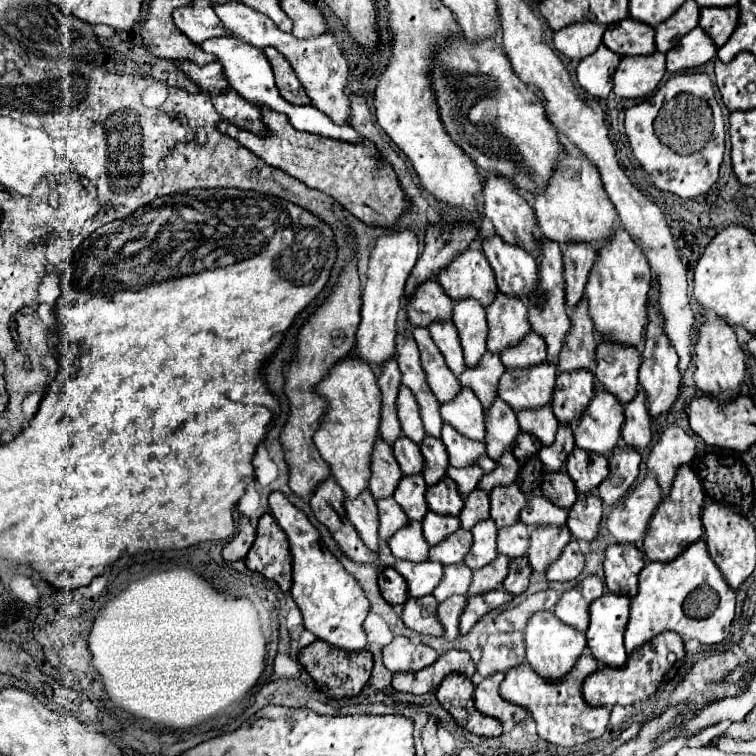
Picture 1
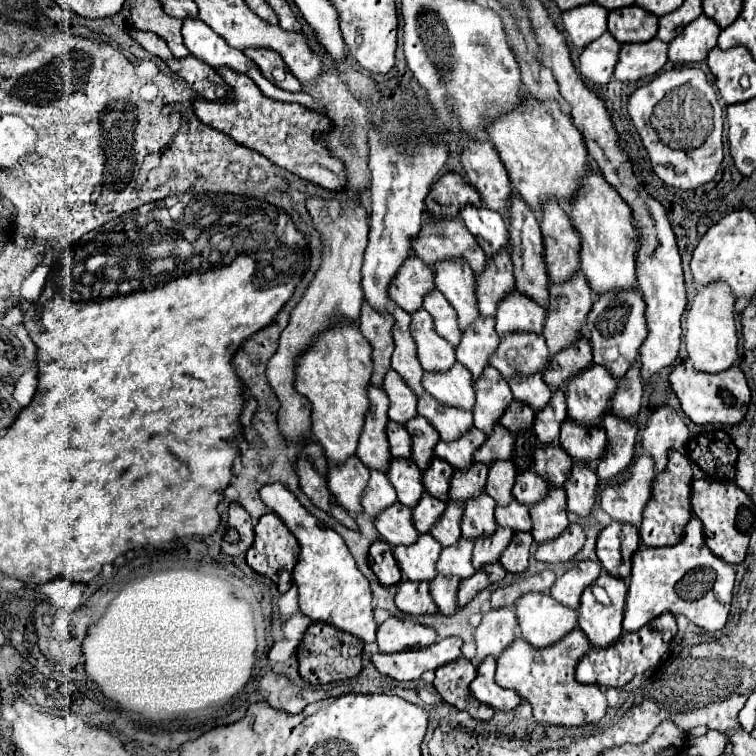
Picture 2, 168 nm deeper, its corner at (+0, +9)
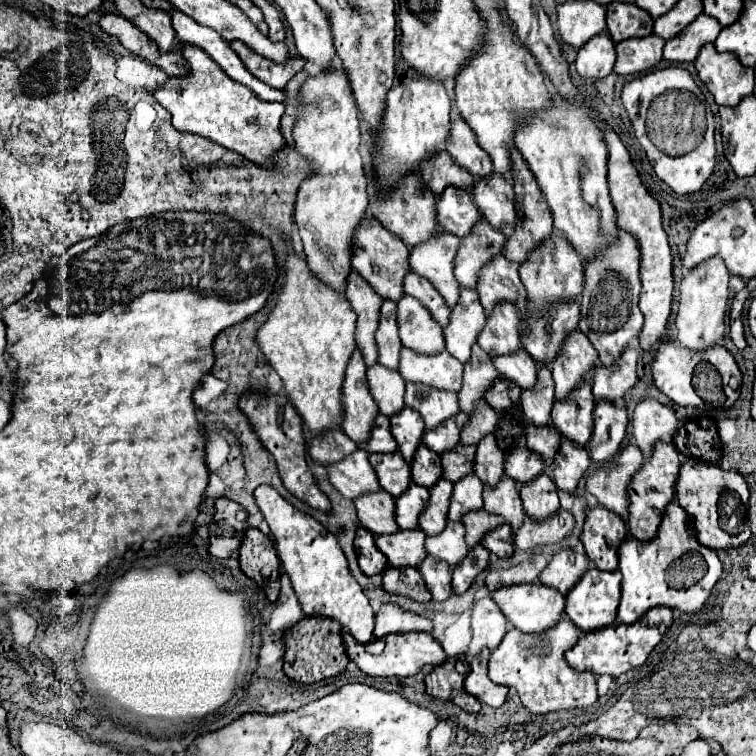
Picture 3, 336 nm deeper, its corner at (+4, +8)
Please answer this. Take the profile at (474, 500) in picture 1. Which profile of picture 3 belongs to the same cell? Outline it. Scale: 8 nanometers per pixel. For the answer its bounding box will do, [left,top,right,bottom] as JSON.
[442,446,476,482]

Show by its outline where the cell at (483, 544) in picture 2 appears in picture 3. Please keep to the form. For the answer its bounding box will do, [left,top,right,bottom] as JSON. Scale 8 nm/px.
[464,510,504,546]

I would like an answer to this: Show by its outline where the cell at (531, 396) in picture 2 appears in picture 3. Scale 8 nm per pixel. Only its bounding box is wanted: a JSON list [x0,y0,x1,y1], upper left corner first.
[494,350,538,390]

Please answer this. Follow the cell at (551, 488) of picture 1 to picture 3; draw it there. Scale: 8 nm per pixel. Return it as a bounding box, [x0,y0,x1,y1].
[526,426,562,466]

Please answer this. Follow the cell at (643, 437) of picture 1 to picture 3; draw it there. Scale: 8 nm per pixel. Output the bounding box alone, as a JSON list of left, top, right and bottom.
[592,348,638,404]

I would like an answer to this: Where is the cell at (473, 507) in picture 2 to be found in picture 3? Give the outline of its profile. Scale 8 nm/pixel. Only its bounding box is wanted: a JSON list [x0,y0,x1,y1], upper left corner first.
[448,474,484,522]

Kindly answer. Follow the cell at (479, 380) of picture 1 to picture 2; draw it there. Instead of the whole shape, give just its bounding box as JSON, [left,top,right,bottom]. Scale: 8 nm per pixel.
[456,315,500,377]

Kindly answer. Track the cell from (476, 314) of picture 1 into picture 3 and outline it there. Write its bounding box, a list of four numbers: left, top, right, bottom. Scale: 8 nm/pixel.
[410,234,460,308]

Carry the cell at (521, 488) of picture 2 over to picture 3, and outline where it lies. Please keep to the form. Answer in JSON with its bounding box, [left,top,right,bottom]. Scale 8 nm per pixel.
[504,448,544,484]

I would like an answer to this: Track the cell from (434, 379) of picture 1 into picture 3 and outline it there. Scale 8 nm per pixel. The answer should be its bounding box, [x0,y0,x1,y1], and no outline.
[398,296,446,356]

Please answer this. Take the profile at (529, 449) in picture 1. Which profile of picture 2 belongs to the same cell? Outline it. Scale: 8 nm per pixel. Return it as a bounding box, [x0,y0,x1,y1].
[500,399,536,433]

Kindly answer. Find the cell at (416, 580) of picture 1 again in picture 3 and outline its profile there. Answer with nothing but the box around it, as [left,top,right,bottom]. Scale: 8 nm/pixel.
[376,530,428,568]

